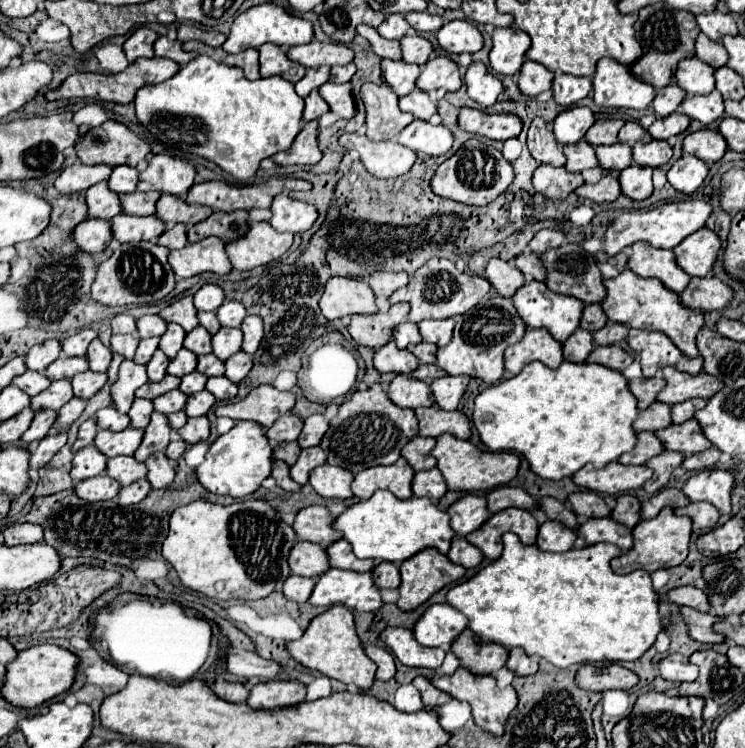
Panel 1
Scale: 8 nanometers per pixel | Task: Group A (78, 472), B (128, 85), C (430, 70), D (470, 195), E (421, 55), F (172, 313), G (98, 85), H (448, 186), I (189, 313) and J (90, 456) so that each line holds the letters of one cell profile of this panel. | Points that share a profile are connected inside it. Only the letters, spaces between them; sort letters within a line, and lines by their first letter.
A J
B G
C
D H
E
F I

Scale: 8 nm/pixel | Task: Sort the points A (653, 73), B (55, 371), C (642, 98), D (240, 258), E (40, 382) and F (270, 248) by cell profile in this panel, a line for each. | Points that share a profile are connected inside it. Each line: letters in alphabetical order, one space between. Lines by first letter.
A
B
C
D F
E

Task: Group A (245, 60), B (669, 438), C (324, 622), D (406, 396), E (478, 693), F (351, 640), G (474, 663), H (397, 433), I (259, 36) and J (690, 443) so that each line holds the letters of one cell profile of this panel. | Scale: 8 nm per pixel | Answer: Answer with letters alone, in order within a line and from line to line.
A
B J
C F
D
E
G
H
I

